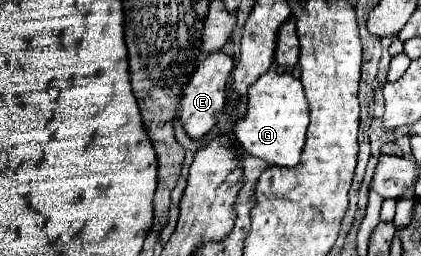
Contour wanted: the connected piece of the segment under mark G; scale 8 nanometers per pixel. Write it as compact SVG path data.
M266 71L250 85L246 113L234 121L234 137L248 155L268 165L294 167L300 161L308 129L308 101L300 79L290 73Z

